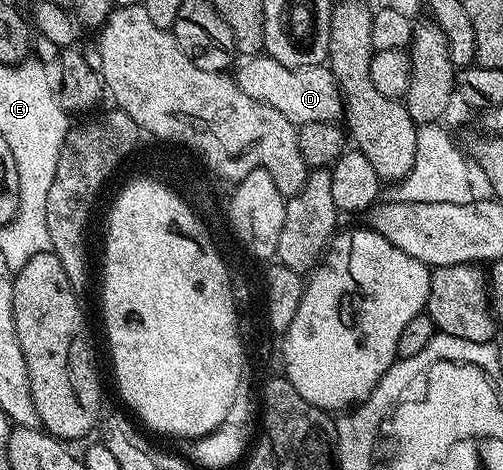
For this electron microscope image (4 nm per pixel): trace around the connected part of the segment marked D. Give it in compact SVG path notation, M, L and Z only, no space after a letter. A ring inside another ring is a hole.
M258 54L241 63L245 64L238 63L237 72L235 71L239 90L243 90L243 94L250 98L279 110L279 114L283 114L283 118L287 118L292 124L300 126L311 122L333 122L342 115L341 89L337 87L337 79L328 66L316 64L288 68L264 54Z

